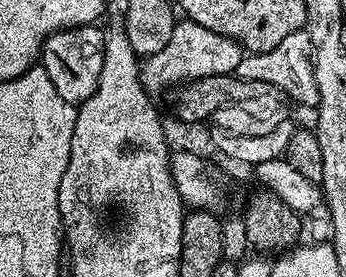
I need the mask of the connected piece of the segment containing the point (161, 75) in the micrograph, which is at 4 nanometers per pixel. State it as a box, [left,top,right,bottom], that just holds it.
[140,19,245,95]

